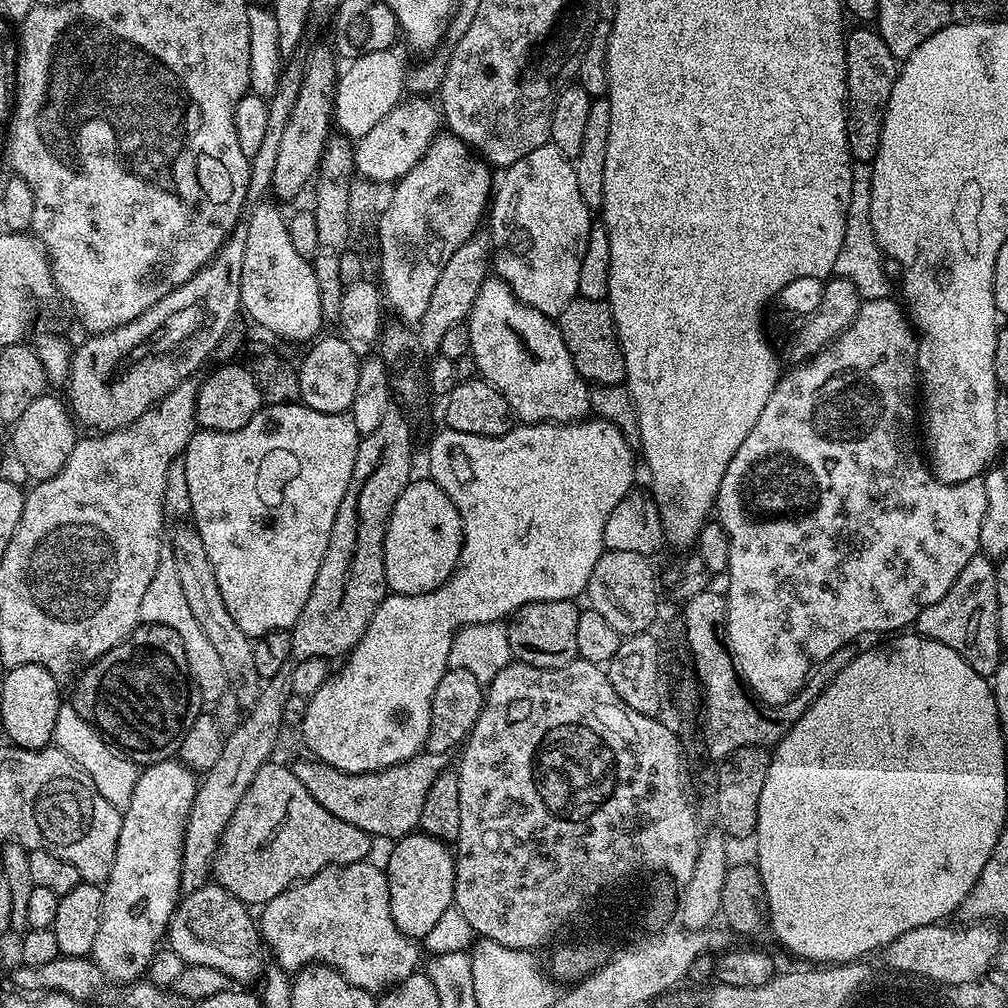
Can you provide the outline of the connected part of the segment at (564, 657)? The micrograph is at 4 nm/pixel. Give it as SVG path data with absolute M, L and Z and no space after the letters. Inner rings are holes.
M531 600L517 612L512 613L507 621L510 650L519 663L538 666L539 668L561 668L578 657L578 618L581 609L576 608L577 601L570 600Z

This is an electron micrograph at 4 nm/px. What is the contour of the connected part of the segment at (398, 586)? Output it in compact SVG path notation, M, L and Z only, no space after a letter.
M430 478L413 479L398 494L384 535L388 592L413 596L442 587L456 569L464 545L462 518L450 498Z

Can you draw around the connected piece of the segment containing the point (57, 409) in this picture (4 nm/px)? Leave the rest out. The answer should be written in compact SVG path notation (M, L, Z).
M51 394L34 398L30 406L26 406L22 418L11 427L12 450L26 469L29 481L39 482L54 478L66 466L66 460L74 450L78 439L78 425L70 411L69 405Z

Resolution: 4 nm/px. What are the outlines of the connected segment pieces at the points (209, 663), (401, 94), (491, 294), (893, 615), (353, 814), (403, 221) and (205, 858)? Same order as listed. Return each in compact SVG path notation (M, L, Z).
M171 554L161 555L158 570L154 570L154 578L150 578L150 587L146 589L142 598L140 618L145 625L170 626L170 630L174 630L174 634L182 638L186 662L190 666L192 680L200 691L201 701L209 706L219 704L222 694L230 688L228 675L222 667L222 658L218 658L218 653L215 652L213 644L206 639L202 626L198 626L194 614L190 614L190 605L186 602L186 594L182 592L182 581L178 578L178 566L174 566Z
M395 51L375 52L351 61L348 69L339 73L334 101L334 124L343 135L355 142L361 140L394 106L406 96L406 67L395 56Z
M492 274L482 282L466 323L470 330L470 355L476 364L477 373L492 384L494 390L502 394L502 398L506 398L513 417L520 424L575 424L589 415L590 388L578 370L574 370L566 342L562 342L559 323L553 317L524 304L512 293L506 281Z
M892 298L863 301L852 325L837 340L833 340L827 348L817 352L811 360L796 366L796 369L789 376L788 373L781 375L775 390L772 391L766 402L766 410L762 410L762 414L758 414L758 422L754 422L754 430L750 430L750 434L746 434L746 442L742 442L742 446L738 446L738 454L734 454L734 458L726 466L722 486L716 495L714 508L717 513L720 511L718 519L720 525L726 530L730 542L730 562L726 573L726 579L728 579L728 592L726 591L728 613L726 614L723 631L726 633L726 643L732 649L732 661L736 667L736 673L743 680L744 687L761 704L771 706L794 698L794 694L798 690L802 690L802 686L808 681L808 676L816 667L822 662L826 662L826 658L830 658L830 654L834 654L834 650L855 645L857 643L855 640L859 636L864 636L867 632L892 632L888 634L896 634L907 629L904 628L907 624L908 627L915 625L918 614L922 614L922 610L926 610L926 606L934 606L934 602L938 602L938 598L942 598L942 594L946 594L946 590L950 590L950 586L954 586L954 582L958 578L958 574L962 574L966 562L970 562L970 558L974 558L980 552L982 518L986 518L986 486L984 485L983 475L966 478L966 482L947 484L939 480L926 463L925 457L922 455L921 445L918 443L918 373L916 370L918 336L906 315L905 309L899 303L896 305L894 301L895 299Z
M427 750L406 762L383 768L380 772L353 776L349 772L324 764L321 760L307 759L291 761L290 767L298 782L302 782L306 790L310 790L310 798L314 798L318 806L330 810L334 818L342 818L342 822L350 822L350 826L358 826L358 830L373 838L381 836L387 842L401 840L419 829L426 793L434 784L434 778L438 778L438 774L449 767L447 755Z
M451 134L437 135L426 150L426 154L416 163L414 170L395 181L391 189L392 197L387 197L379 213L380 225L376 236L380 239L380 277L378 283L387 311L404 322L418 322L426 314L430 294L442 275L442 266L454 255L454 250L462 246L481 227L480 219L485 219L490 208L490 197L494 192L493 169L479 155L474 154L469 145Z
M252 714L245 715L239 726L233 732L225 735L222 754L215 760L214 766L210 766L210 770L199 777L194 802L190 806L188 824L184 827L184 845L180 859L181 893L193 892L209 883L212 876L212 859L216 857L222 834L226 830L230 818L234 818L234 810L238 810L238 802L242 802L242 794L246 794L246 790L250 790L250 782L254 782L254 774L258 774L258 770L262 770L262 766L273 759L272 751L276 748L276 739L280 736L280 730L282 730L282 724L279 719L274 718L269 724L256 724Z

